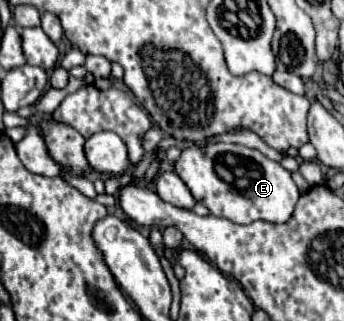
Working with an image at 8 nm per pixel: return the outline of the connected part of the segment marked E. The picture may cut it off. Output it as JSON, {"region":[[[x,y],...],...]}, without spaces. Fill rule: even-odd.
{"region":[[[192,144],[182,150],[180,158],[174,162],[174,172],[210,214],[228,218],[236,224],[250,224],[254,220],[286,222],[300,198],[292,174],[286,168],[242,144]]]}

